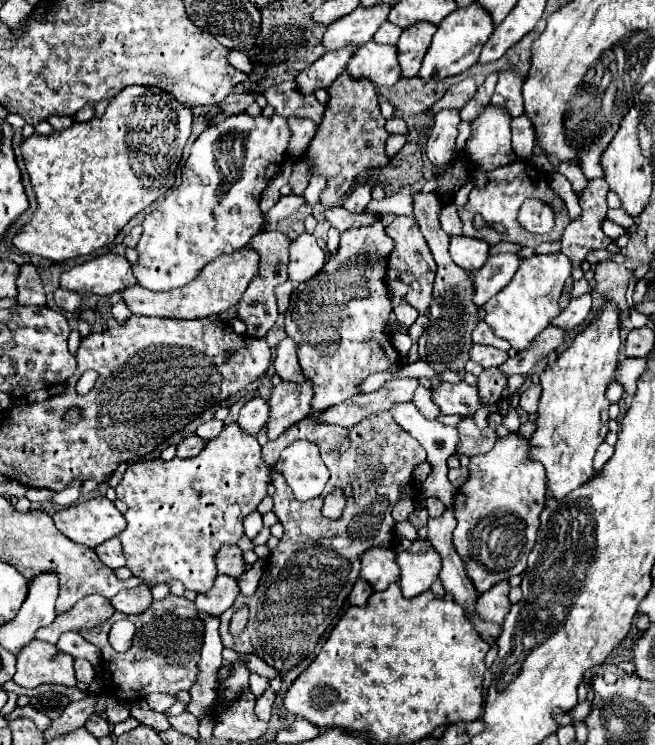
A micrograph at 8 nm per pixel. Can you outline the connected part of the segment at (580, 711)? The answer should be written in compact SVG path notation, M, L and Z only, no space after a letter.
M580 700L580 702L570 710L570 714L572 714L574 722L578 722L578 720L586 720L586 716L590 714L590 702L588 702L588 700Z

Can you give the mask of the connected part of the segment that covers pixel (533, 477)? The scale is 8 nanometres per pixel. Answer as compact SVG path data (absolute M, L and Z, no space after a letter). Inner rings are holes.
M518 432L498 438L490 452L470 458L468 470L470 476L454 498L458 520L454 548L464 560L476 590L482 594L496 582L524 572L528 554L536 544L548 478L540 462L528 460L528 440Z

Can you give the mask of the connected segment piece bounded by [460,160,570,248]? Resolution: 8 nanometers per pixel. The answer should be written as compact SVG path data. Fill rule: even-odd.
M516 160L512 162L512 166L504 166L500 170L492 170L488 172L488 182L484 188L474 188L470 192L470 198L466 202L466 206L460 208L460 220L464 224L462 228L462 234L464 236L470 236L470 238L480 238L480 240L486 240L486 242L514 242L514 244L520 244L520 246L538 246L542 242L554 242L554 240L560 240L562 238L562 230L568 226L570 218L568 218L568 212L560 210L560 198L558 194L550 188L550 184L546 182L548 176L544 174L544 180L542 180L542 174L536 172L538 168L530 162L522 162L522 160ZM526 198L542 198L544 202L548 202L554 210L556 210L556 220L554 220L554 228L552 228L552 234L546 234L546 236L534 236L530 232L526 232L520 222L518 222L518 208L520 208L520 202L524 202ZM480 214L484 218L486 224L502 224L506 228L506 232L494 232L492 226L484 226L484 228L474 228L474 216Z

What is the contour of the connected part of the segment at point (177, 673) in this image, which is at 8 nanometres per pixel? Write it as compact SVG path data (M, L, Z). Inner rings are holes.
M168 594L162 600L154 600L146 612L128 616L128 620L136 624L136 638L134 638L132 648L124 654L112 650L108 642L108 630L120 618L126 618L126 616L116 612L106 624L94 630L80 630L82 636L94 646L98 646L102 652L104 690L124 702L144 698L152 692L178 694L180 690L190 690L196 670L198 670L196 664L200 660L200 642L202 642L202 632L204 632L204 624L198 616L196 604L184 596ZM168 630L170 630L170 638L168 638Z

